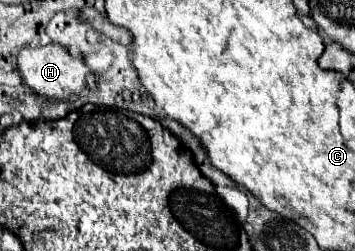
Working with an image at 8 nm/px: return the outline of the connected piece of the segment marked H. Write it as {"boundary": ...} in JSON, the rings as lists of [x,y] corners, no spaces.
{"boundary":[[[50,43],[46,47],[24,47],[18,55],[18,71],[30,89],[50,99],[68,99],[74,93],[78,95],[86,91],[86,77],[92,73],[82,57],[72,57],[66,47],[56,43]]]}

